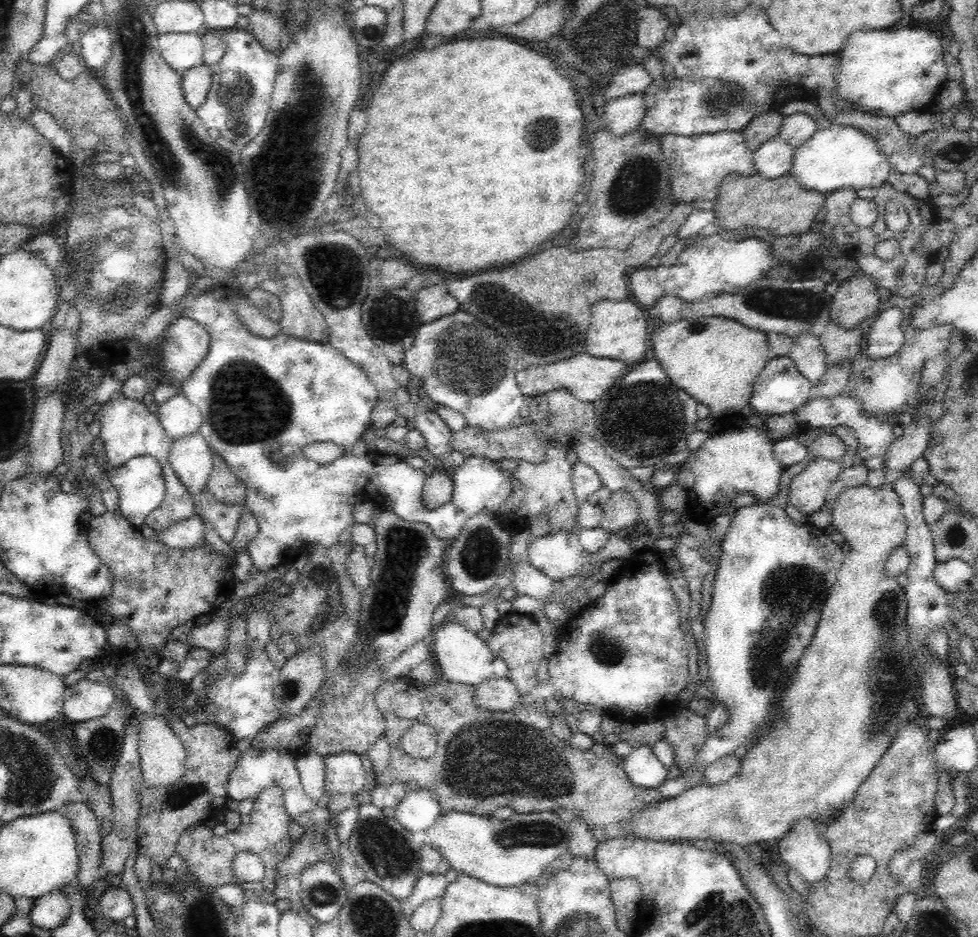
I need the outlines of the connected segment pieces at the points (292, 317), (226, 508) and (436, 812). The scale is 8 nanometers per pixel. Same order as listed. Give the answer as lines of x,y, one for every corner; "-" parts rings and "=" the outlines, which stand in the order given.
292,274
273,276
259,283
263,291
276,294
282,304
281,331
307,342
329,343
329,331
323,314
314,306
312,297
=
207,487
202,488
200,496
195,499
195,512
207,520
207,524
211,524
226,542
233,541
243,510
244,504
229,505
216,500
=
428,789
407,792
395,807
395,819
409,832
429,830
441,813
438,797

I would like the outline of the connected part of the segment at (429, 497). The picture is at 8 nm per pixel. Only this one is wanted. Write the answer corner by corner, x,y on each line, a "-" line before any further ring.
450,467
436,468
432,474
428,475
421,498
424,506
430,510
436,510
452,499
453,479
454,475

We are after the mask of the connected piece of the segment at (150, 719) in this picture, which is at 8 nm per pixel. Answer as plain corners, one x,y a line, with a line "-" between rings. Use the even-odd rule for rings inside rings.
147,716
141,722
139,754
143,773
143,786
168,786
178,782
186,771
186,752
181,740
172,732
172,724
164,716

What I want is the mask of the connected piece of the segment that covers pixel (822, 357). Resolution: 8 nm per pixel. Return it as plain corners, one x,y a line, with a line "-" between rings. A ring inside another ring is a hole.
800,332
793,338
793,346
788,354
797,369
814,387
826,372
826,354
821,349
819,336
812,332

